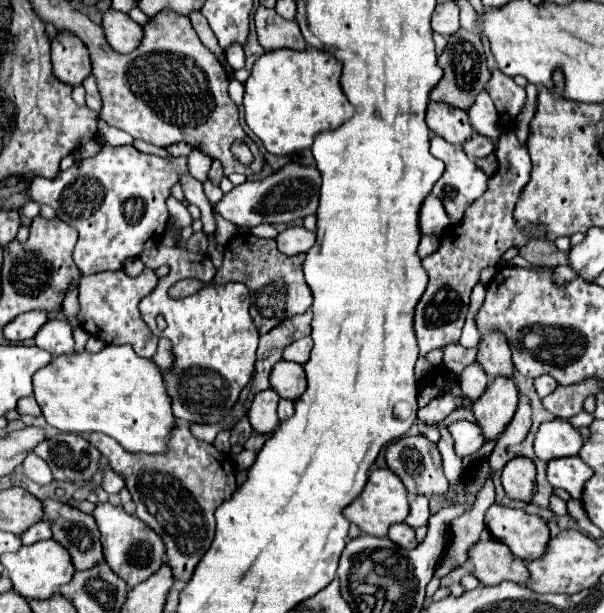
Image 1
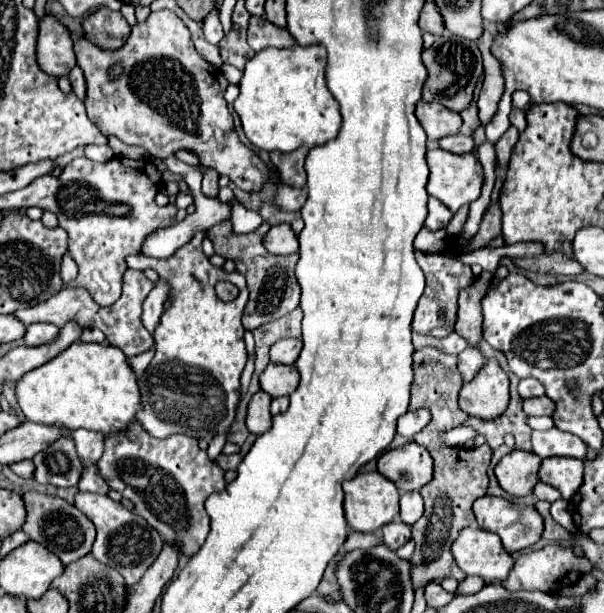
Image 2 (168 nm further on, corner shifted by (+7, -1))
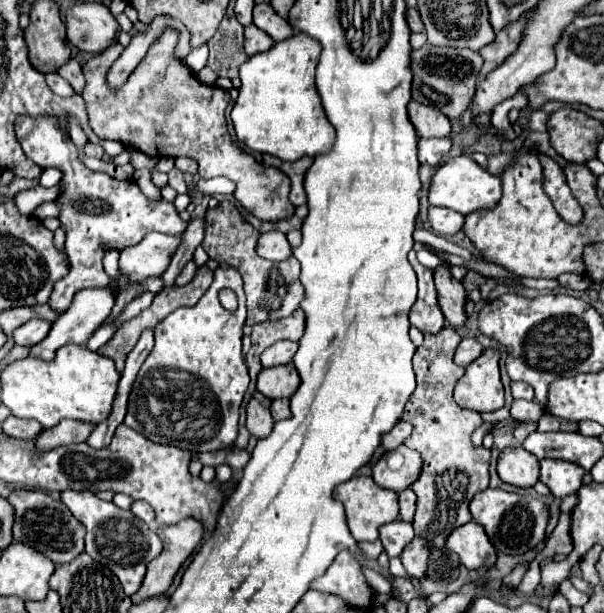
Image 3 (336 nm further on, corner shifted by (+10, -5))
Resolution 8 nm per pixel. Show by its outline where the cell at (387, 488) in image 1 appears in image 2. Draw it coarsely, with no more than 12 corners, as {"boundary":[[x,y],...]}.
{"boundary":[[378,471],[342,483],[350,529],[398,517],[400,493]]}

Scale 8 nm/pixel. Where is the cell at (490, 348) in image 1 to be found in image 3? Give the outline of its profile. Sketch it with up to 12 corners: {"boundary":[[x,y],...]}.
{"boundary":[[435,269],[445,321],[467,323],[467,291],[449,269]]}

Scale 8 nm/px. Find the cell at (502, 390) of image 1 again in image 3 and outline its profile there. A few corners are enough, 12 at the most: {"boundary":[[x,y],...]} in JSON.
{"boundary":[[485,349],[455,387],[457,405],[503,407],[499,353]]}

